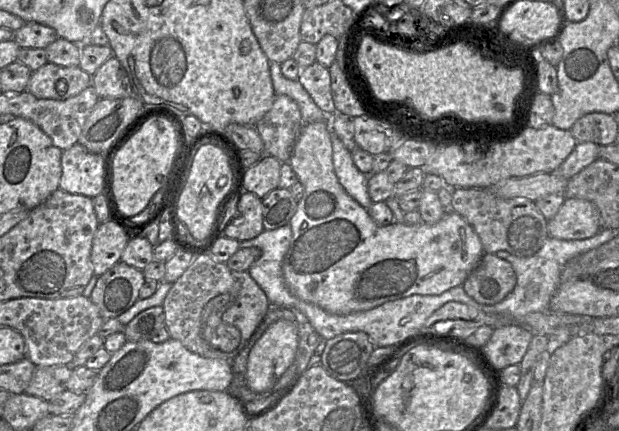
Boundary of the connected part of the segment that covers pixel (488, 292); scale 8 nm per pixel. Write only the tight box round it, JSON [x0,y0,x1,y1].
[462,253,516,305]

